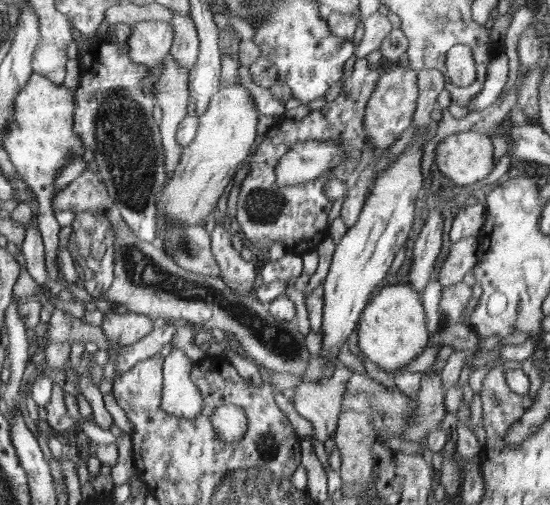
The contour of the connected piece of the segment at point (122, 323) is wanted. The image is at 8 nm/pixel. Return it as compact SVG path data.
M104 309L103 322L100 328L112 345L132 346L142 340L149 332L155 329L157 320L148 316L128 312L118 315Z

